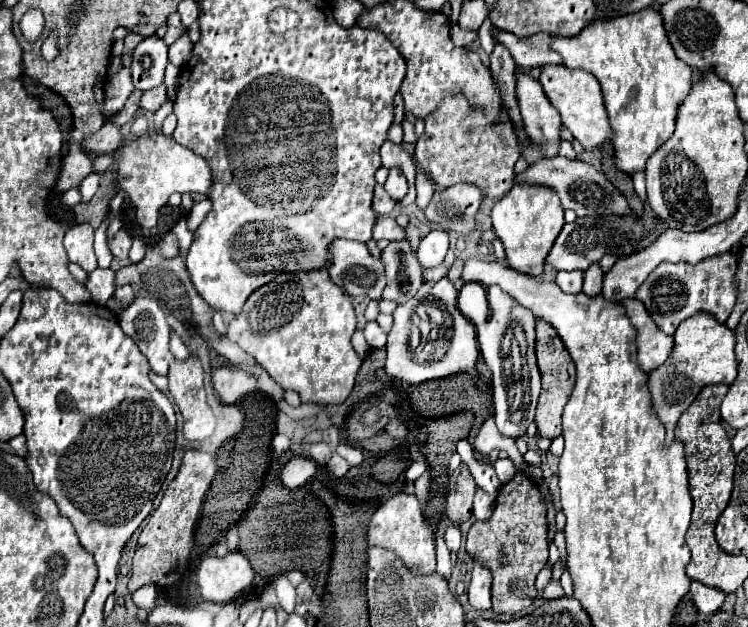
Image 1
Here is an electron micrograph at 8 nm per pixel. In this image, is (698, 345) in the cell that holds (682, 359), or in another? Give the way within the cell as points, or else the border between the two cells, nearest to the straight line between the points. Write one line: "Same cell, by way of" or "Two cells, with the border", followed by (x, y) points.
Same cell, by way of (690, 351)

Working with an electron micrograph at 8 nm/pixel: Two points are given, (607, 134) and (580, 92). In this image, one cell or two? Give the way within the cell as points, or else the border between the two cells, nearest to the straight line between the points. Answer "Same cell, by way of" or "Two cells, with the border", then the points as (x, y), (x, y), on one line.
Same cell, by way of (586, 117)

